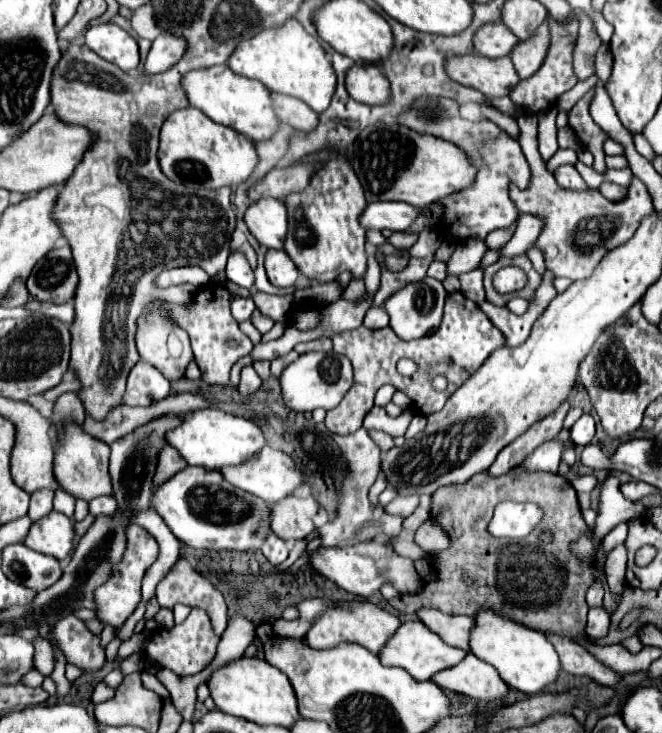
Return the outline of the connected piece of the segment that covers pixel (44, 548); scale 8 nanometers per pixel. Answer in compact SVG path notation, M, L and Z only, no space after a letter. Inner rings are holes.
M53 510L43 516L43 520L31 524L25 538L25 546L41 554L55 556L57 560L65 560L73 550L73 538L73 522L61 512Z

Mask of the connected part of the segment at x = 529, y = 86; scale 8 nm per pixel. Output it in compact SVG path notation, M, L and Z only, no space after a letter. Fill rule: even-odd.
M575 14L569 16L569 20L565 22L555 22L551 16L547 16L549 22L549 32L551 32L551 44L547 50L547 56L539 68L539 72L535 72L535 76L527 78L527 80L519 80L519 84L509 92L509 98L523 110L537 114L547 110L549 106L553 106L553 102L557 102L557 98L571 90L577 84L577 76L573 70L573 48L575 48L575 40L577 40L577 30L579 30L579 18Z

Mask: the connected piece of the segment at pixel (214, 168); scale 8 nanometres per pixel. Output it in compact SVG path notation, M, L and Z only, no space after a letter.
M187 106L167 116L159 134L159 166L163 174L175 184L199 188L221 188L243 184L257 166L257 152L253 142L237 130L213 122L199 108Z

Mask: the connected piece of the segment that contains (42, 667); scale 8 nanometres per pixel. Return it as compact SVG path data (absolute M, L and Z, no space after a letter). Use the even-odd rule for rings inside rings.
M39 638L39 640L33 642L33 646L35 646L35 666L37 666L37 670L43 676L51 674L53 672L53 662L55 662L51 642L47 638Z

